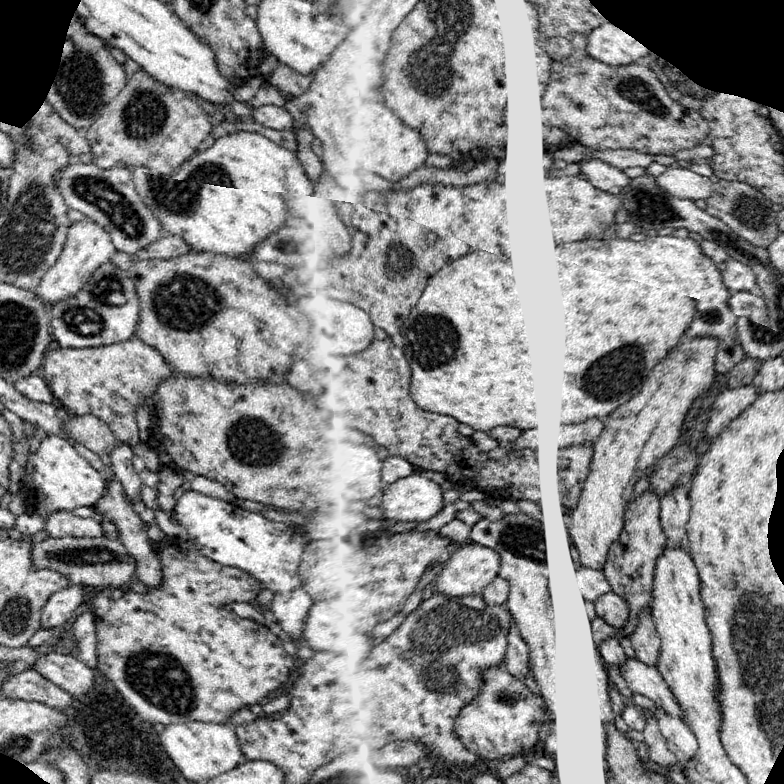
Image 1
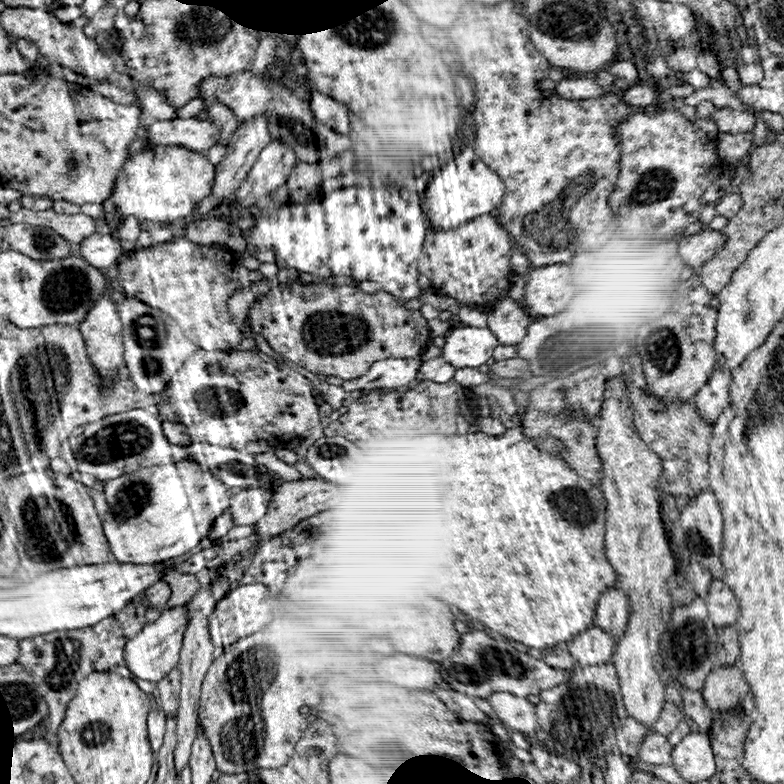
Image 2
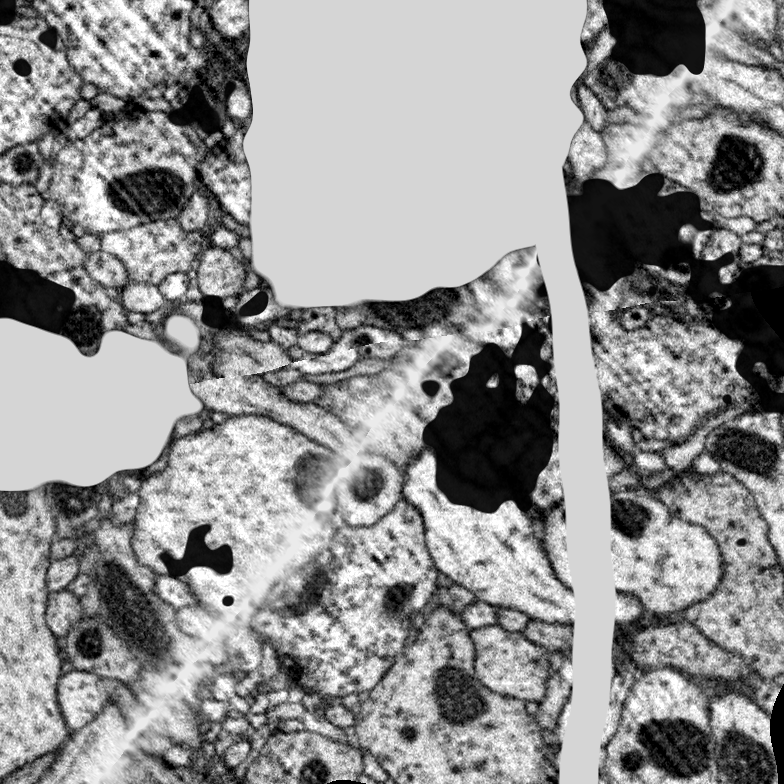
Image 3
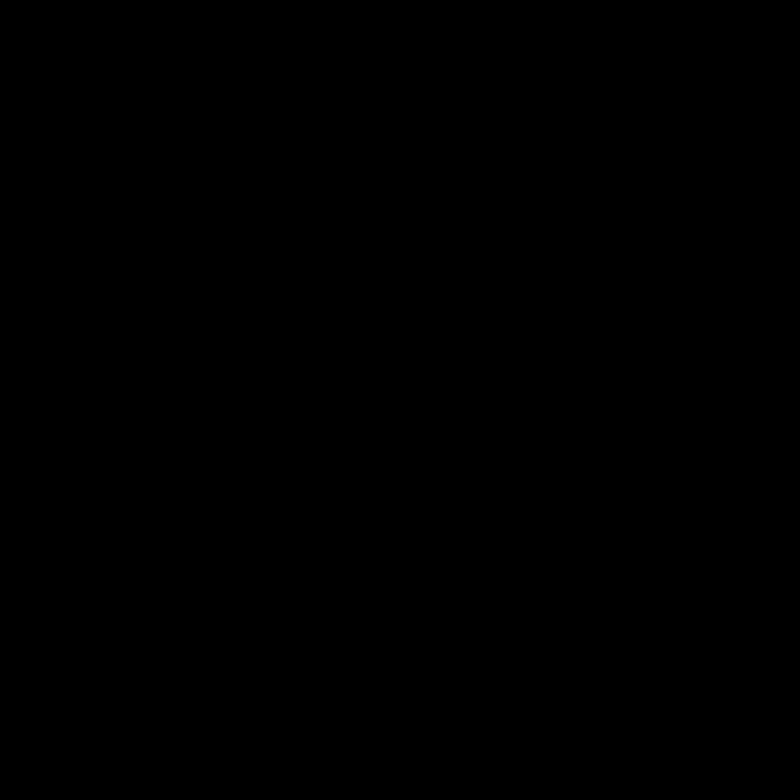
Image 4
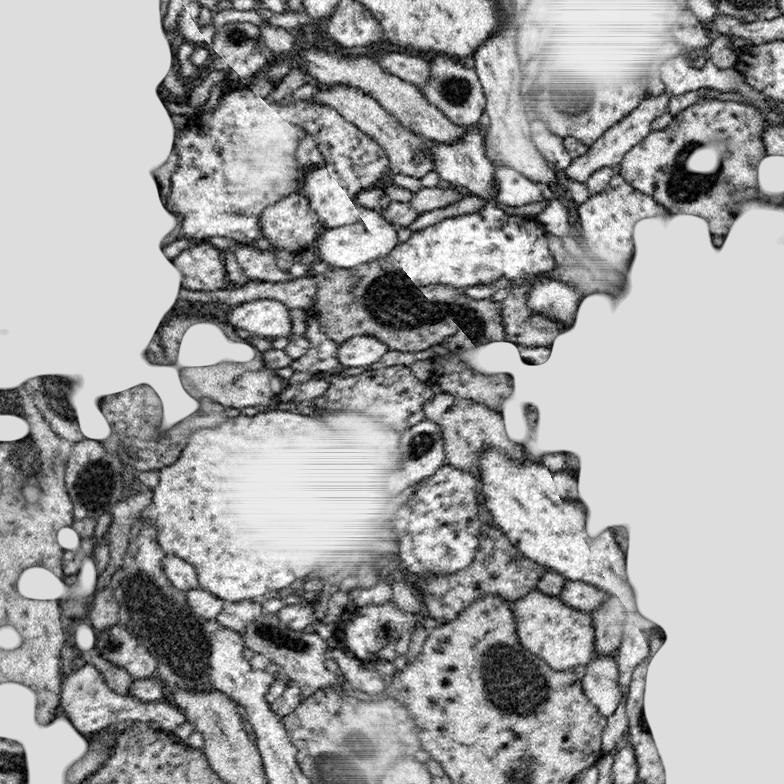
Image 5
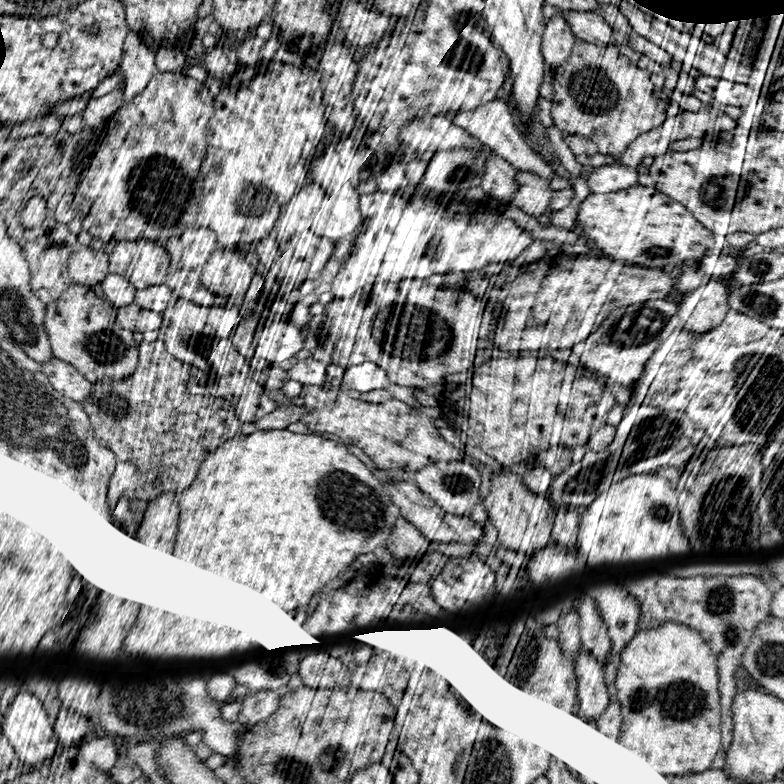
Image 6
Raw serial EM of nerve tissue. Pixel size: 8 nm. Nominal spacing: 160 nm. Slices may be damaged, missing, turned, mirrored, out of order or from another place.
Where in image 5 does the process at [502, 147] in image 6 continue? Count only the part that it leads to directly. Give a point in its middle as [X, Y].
[404, 102]

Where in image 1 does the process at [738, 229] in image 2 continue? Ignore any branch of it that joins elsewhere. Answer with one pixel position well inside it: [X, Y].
[646, 644]

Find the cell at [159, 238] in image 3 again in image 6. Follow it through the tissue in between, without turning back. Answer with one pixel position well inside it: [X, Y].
[144, 265]

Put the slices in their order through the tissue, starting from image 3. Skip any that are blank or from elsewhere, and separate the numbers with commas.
3, 5, 6, 2, 1

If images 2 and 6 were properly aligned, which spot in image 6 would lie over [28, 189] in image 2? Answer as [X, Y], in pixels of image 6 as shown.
[774, 219]

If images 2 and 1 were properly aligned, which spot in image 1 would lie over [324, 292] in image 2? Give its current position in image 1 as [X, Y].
[236, 484]

